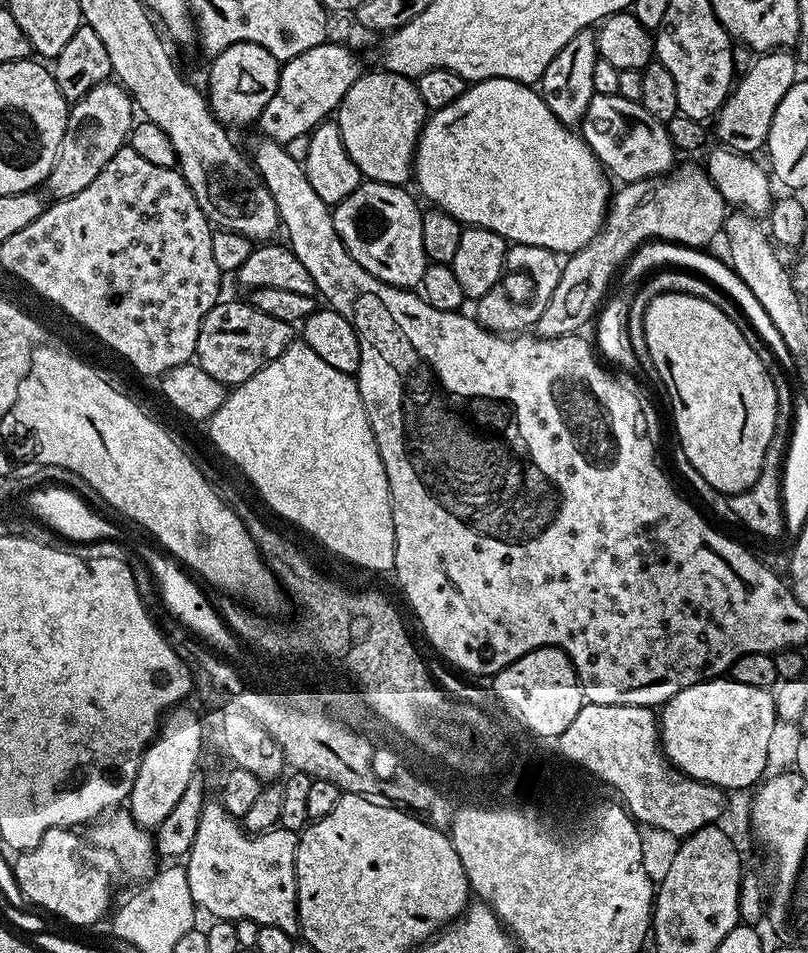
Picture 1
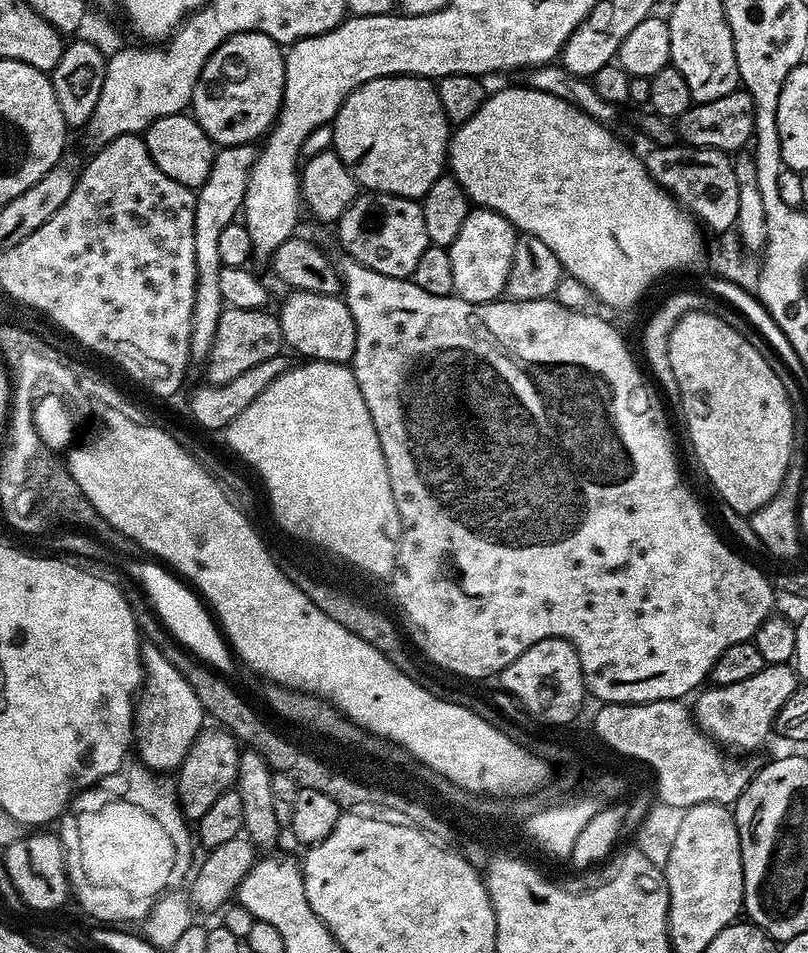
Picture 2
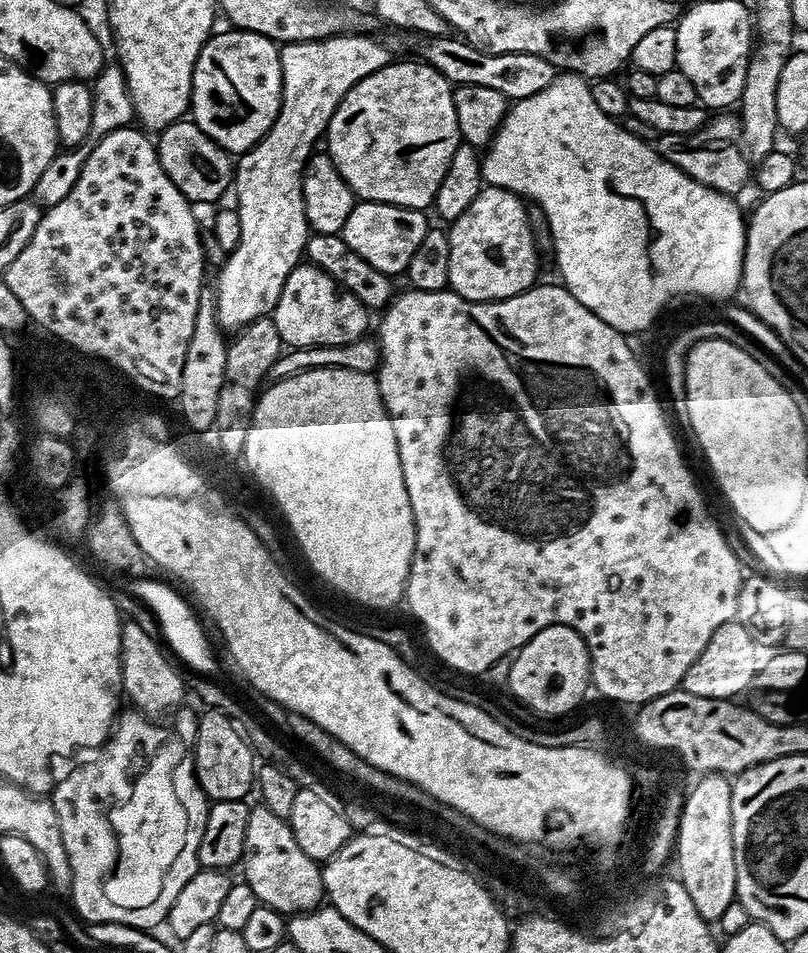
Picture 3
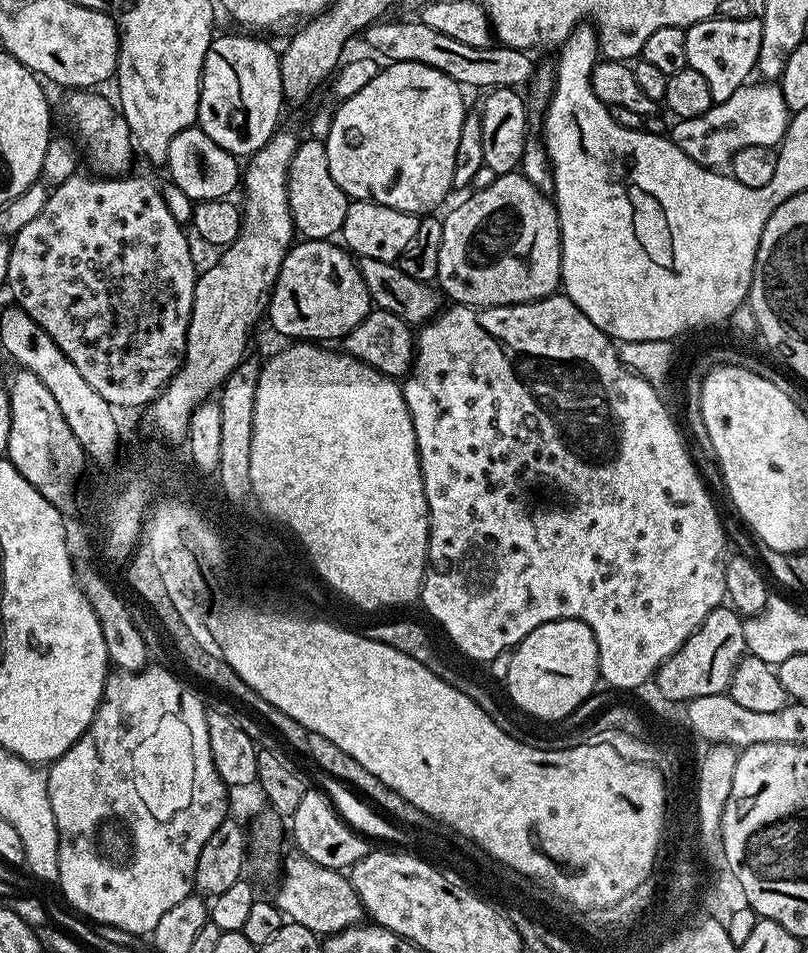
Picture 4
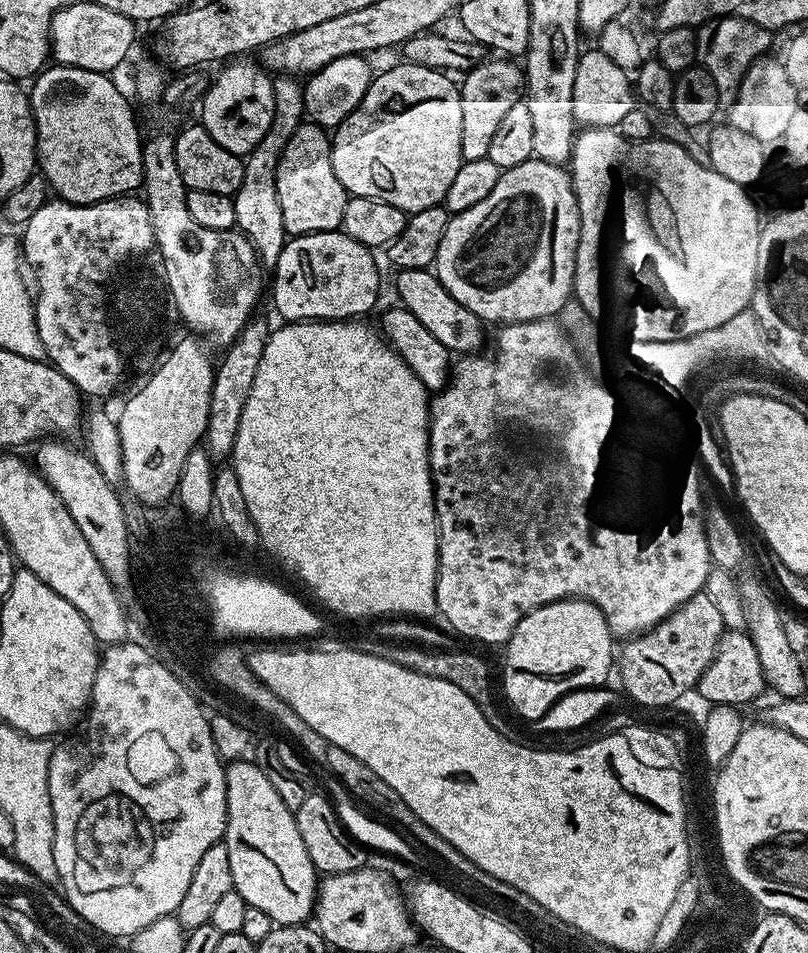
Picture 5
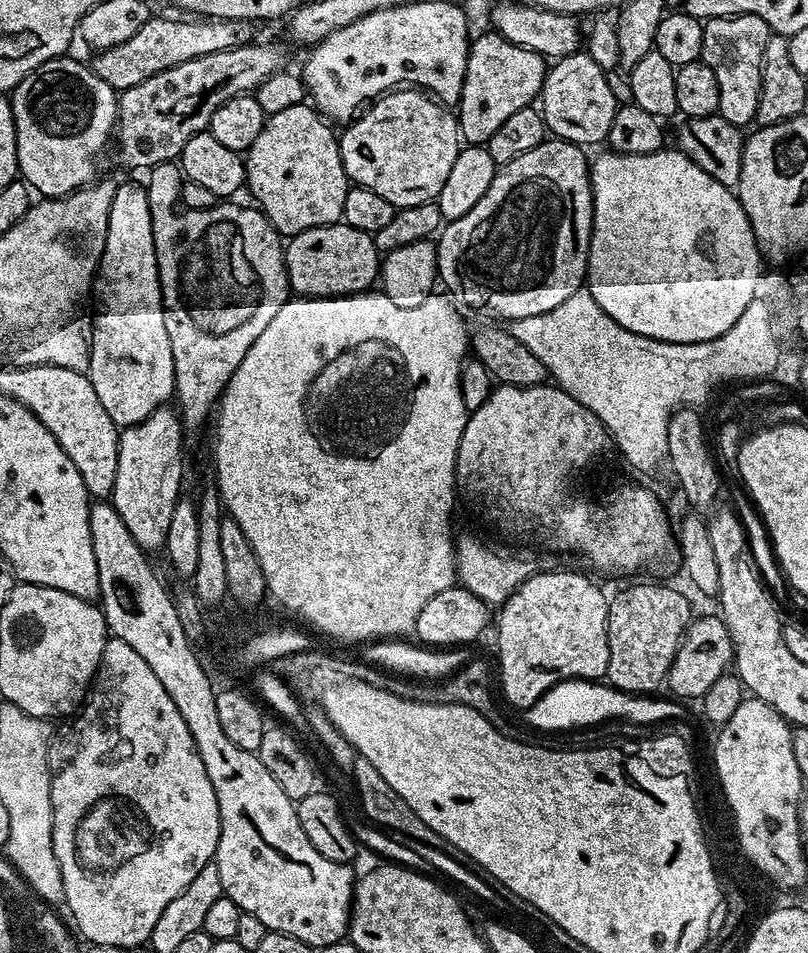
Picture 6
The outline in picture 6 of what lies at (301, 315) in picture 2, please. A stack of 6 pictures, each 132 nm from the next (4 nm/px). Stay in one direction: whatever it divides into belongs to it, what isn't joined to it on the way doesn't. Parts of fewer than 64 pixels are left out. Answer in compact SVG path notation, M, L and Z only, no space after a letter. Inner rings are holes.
M343 222L302 230L287 241L284 250L288 287L297 297L350 298L359 292L367 292L381 275L381 259L373 233L354 230L354 226Z

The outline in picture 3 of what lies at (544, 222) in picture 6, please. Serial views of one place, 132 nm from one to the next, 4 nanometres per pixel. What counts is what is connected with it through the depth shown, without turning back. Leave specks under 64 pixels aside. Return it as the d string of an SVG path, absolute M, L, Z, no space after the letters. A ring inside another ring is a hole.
M481 187L478 198L466 206L466 210L447 229L450 242L450 278L448 288L462 298L477 302L505 300L522 294L537 283L536 271L540 268L534 238L531 237L530 223L527 221L526 204L508 188Z

